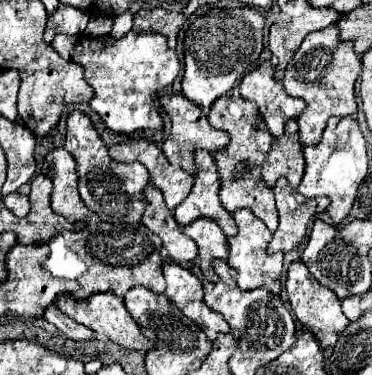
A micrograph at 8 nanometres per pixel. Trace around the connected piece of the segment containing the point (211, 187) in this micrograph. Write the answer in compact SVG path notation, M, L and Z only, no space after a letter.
M195 150L195 184L189 196L175 208L175 220L179 226L185 226L197 218L215 220L227 236L237 234L237 224L233 216L223 208L219 200L219 174L215 170L213 158L205 150Z

